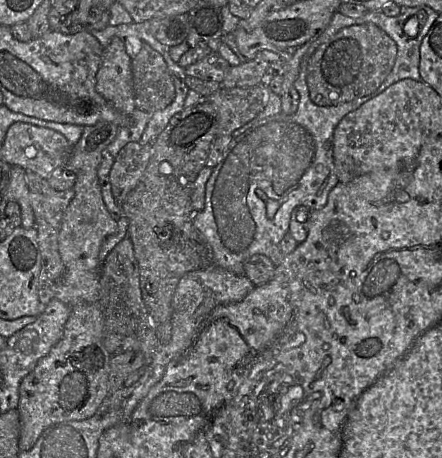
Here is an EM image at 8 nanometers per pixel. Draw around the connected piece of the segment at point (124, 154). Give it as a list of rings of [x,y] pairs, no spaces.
[[[130,142],[115,157],[110,170],[113,197],[122,205],[127,195],[137,186],[152,154],[152,144]]]

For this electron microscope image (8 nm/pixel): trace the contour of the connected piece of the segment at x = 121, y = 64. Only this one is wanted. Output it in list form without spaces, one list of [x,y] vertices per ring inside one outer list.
[[[114,37],[103,50],[102,62],[96,75],[96,91],[128,115],[136,109],[131,61],[123,41]]]

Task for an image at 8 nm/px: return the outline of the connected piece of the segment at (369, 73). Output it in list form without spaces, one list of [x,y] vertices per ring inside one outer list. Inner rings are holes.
[[[373,23],[343,27],[321,43],[308,62],[306,82],[311,101],[333,106],[372,93],[390,73],[396,53],[396,43]]]

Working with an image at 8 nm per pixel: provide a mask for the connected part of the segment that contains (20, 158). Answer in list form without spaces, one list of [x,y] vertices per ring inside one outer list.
[[[16,122],[6,132],[1,156],[5,163],[11,166],[20,166],[24,170],[33,171],[40,177],[47,179],[54,169],[67,163],[72,148],[73,145],[57,131],[25,122]]]

